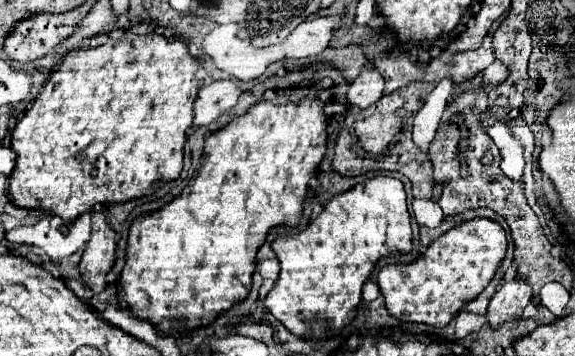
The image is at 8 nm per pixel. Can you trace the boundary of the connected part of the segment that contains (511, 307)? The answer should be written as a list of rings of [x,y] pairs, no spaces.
[[[517,276],[505,278],[489,302],[489,310],[487,310],[489,326],[497,328],[505,322],[519,320],[523,316],[523,308],[531,302],[531,298],[533,292],[527,282],[519,280]]]

